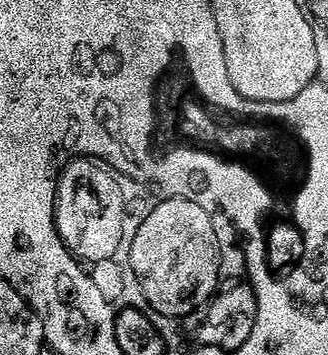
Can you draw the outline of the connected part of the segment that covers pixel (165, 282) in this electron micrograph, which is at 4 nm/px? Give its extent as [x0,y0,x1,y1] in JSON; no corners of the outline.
[125,194,225,314]

